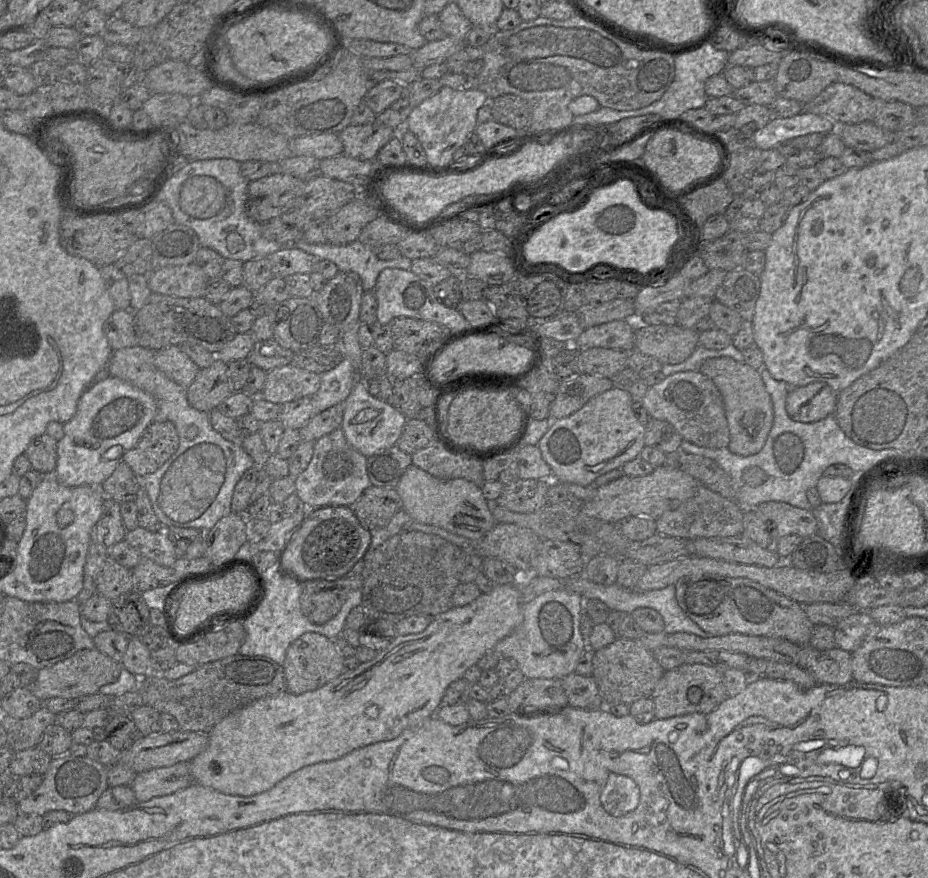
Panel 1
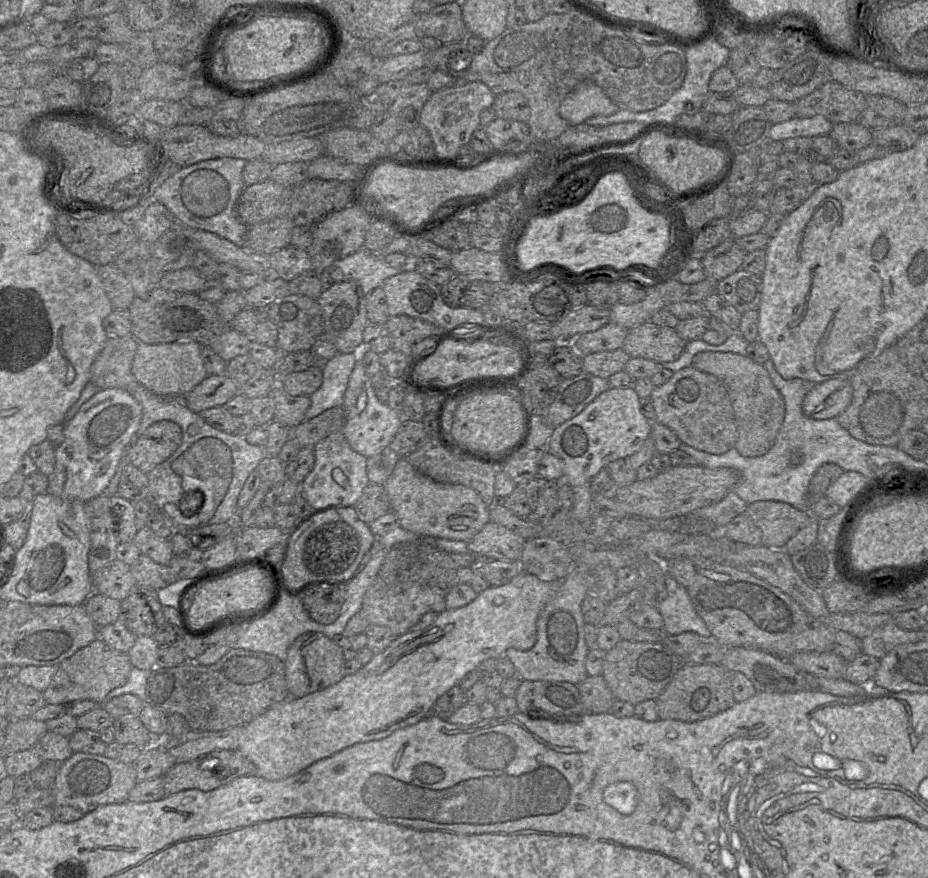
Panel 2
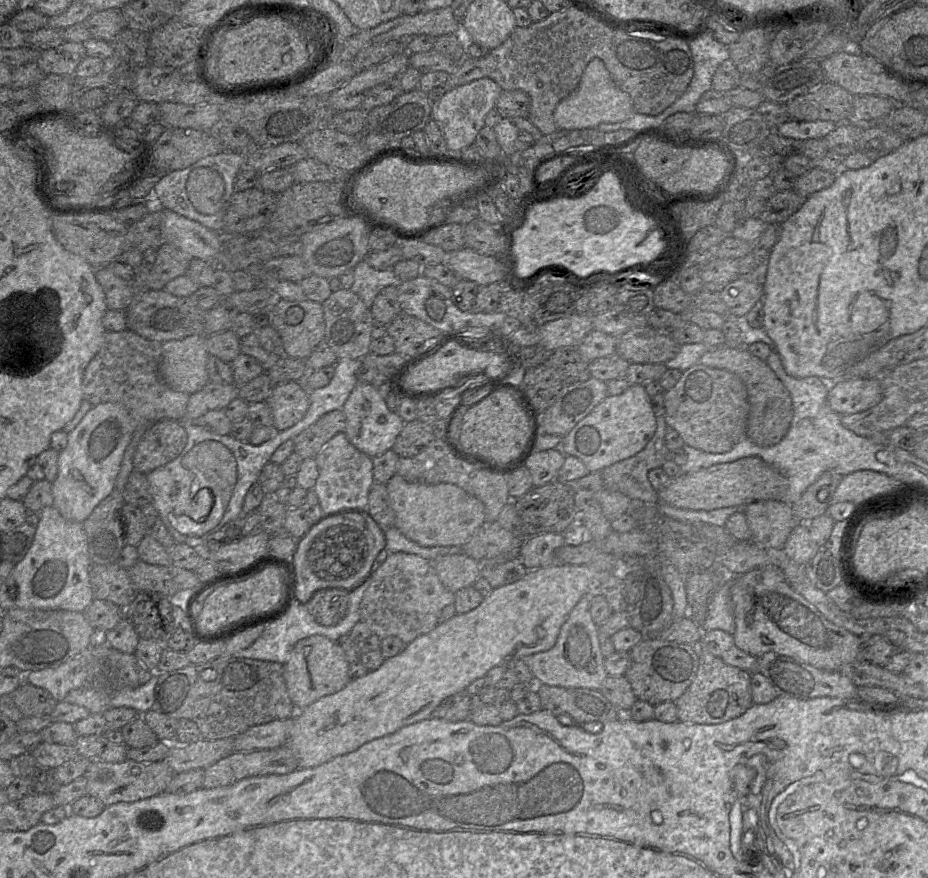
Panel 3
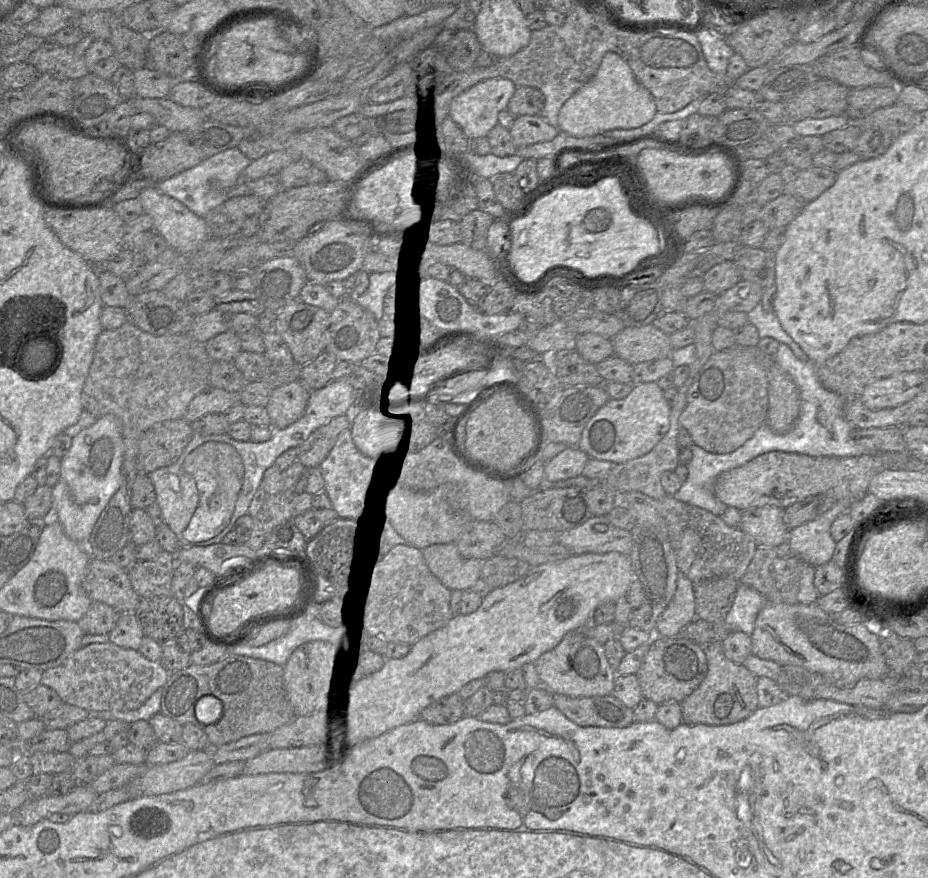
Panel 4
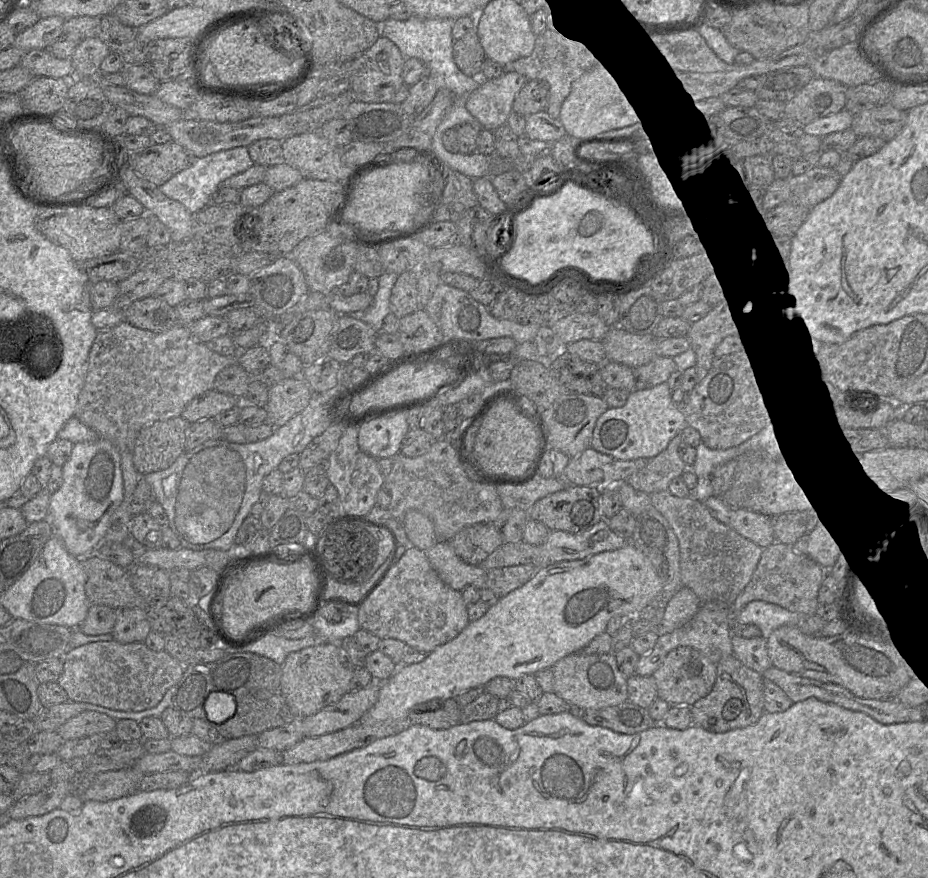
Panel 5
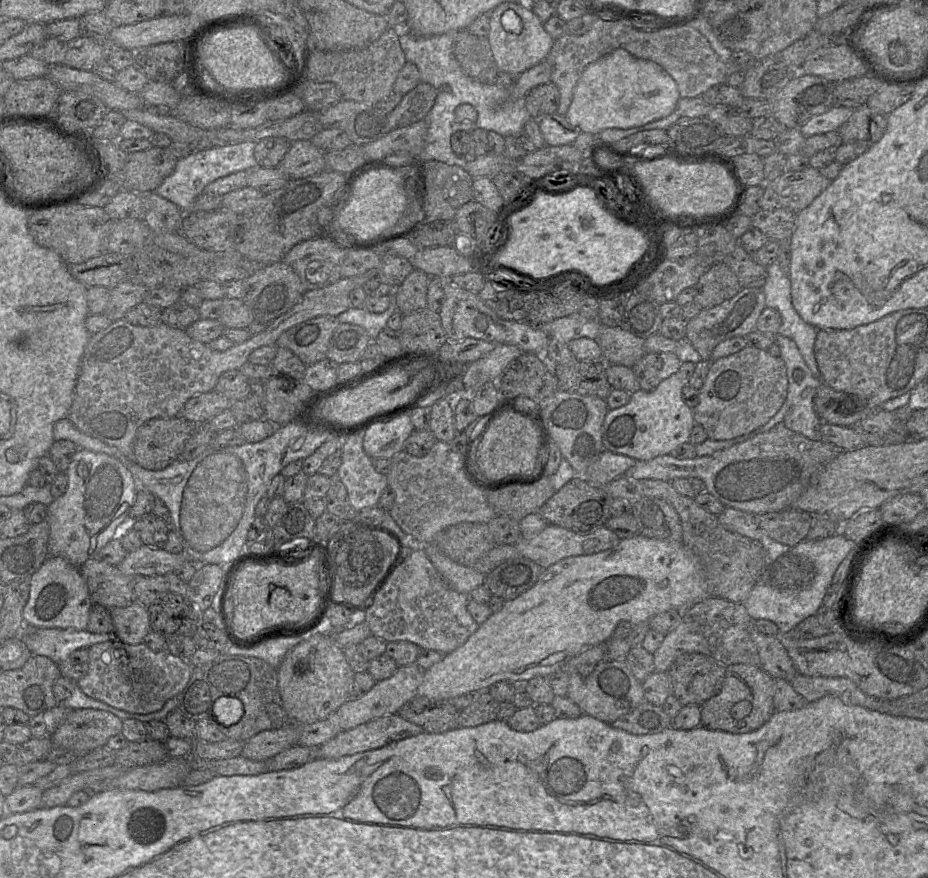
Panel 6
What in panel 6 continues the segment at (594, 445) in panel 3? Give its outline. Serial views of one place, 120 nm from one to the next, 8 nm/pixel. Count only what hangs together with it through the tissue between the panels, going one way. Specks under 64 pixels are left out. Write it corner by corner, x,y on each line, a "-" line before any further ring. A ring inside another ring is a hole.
680,372
664,379
653,390
630,393
629,401
622,407
609,409
602,426
604,450
626,455
635,460
650,460
671,454
679,445
689,442
695,420
693,409
684,399
682,390
687,381

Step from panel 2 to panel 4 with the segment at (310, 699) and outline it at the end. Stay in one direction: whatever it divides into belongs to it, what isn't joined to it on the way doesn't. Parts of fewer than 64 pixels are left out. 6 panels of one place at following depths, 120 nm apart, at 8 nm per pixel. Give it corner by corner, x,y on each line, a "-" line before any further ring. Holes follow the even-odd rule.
618,552
572,555
571,557
562,561
549,562
530,567
528,572
517,581
501,588
492,589
492,591
484,597
481,606
475,612
468,615
454,615
452,619
443,627
435,630
434,632
421,638
415,644
411,645
411,650
405,657
400,659
387,659
385,665
380,671
374,674
368,674
367,678
362,683
348,688
345,694
335,703
329,703
326,705
327,725
324,732
323,745
326,745
331,749
345,750
361,743
362,741
376,738
394,728
410,723
415,719
419,719
421,711
428,705
441,698
459,692
464,685
474,679
484,678
489,672
492,671
503,671
507,673
521,668
521,666
525,663
535,662
543,653
554,649
568,632
579,630
584,626
591,624
594,611
601,603
607,601
616,602
621,597
626,596
630,585
634,580
636,580
636,576
628,555

